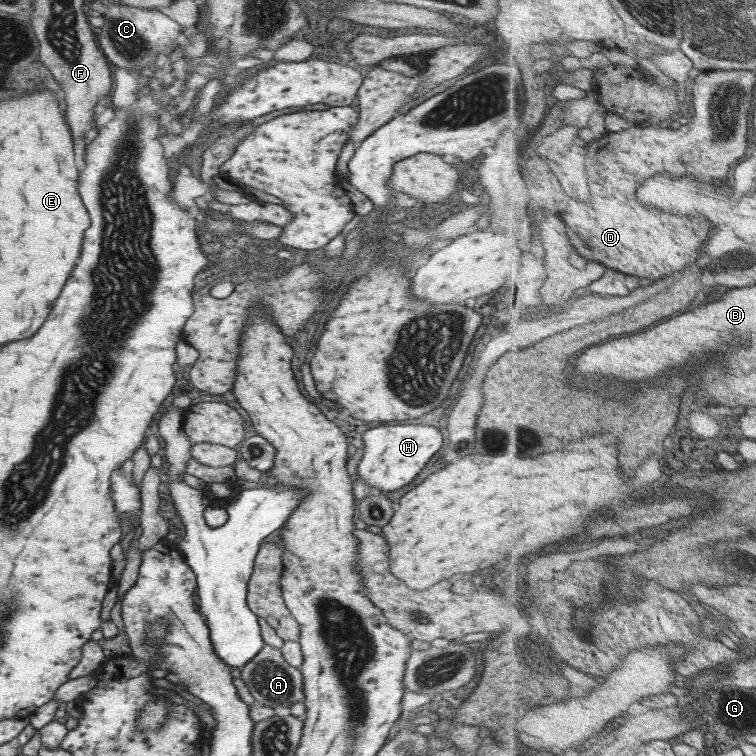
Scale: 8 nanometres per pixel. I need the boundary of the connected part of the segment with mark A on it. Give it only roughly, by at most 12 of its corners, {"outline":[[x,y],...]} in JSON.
{"outline":[[263,648],[239,670],[255,704],[304,701],[298,668]]}

